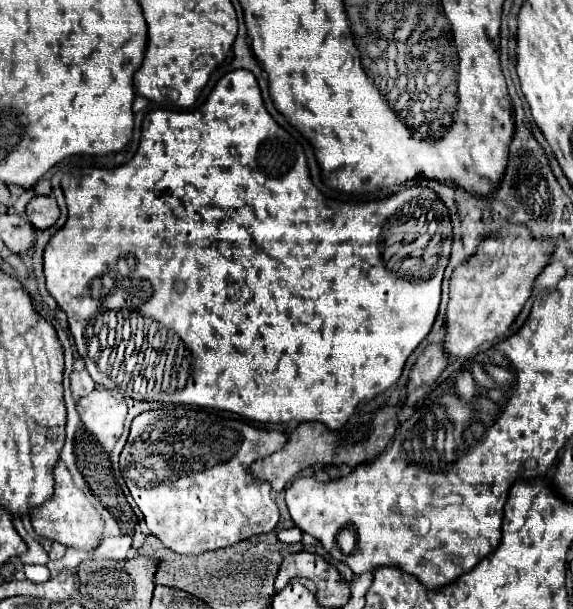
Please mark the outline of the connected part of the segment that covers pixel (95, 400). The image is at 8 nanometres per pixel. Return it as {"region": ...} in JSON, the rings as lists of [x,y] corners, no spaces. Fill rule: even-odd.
{"region":[[[94,389],[90,395],[78,399],[76,411],[84,423],[84,427],[108,447],[114,449],[118,437],[122,435],[124,419],[126,419],[126,403],[116,399],[106,389]],[[112,439],[112,441],[110,441]]]}

